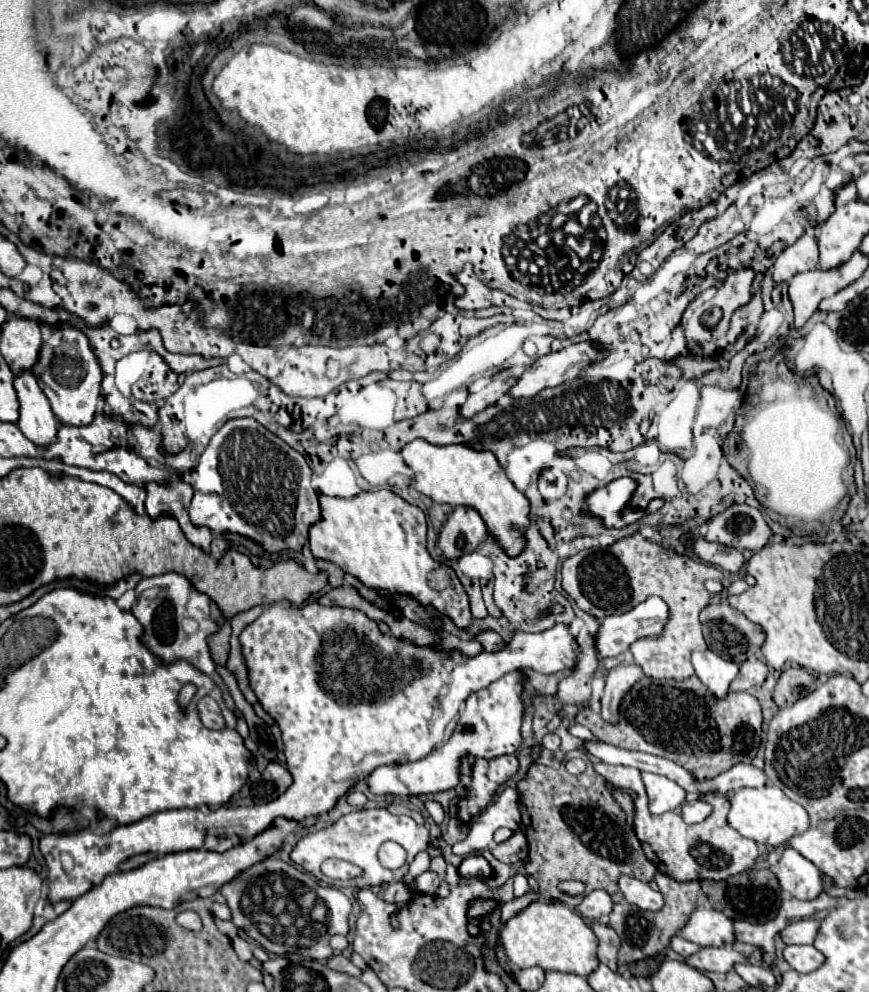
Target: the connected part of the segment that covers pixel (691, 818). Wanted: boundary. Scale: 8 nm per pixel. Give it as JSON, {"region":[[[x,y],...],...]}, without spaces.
{"region":[[[692,800],[682,806],[682,818],[686,824],[698,824],[712,814],[712,806],[704,800]]]}

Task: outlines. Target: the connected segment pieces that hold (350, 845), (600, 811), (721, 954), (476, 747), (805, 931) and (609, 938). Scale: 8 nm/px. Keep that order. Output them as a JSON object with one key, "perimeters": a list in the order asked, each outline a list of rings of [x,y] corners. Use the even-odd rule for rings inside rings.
{"perimeters":[[[[374,808],[374,810],[358,810],[358,812],[350,812],[346,816],[342,816],[338,822],[314,832],[314,834],[306,834],[302,836],[290,858],[294,864],[302,866],[308,874],[316,876],[318,880],[330,884],[330,886],[336,886],[336,888],[342,888],[342,886],[352,886],[352,888],[366,888],[366,886],[380,886],[380,884],[390,884],[390,882],[398,882],[402,880],[402,876],[406,874],[408,870],[408,864],[414,860],[414,856],[422,850],[426,850],[430,844],[430,834],[428,834],[428,828],[426,826],[420,826],[416,824],[410,816],[394,816],[390,814],[386,808]],[[386,840],[392,840],[392,842],[398,842],[400,846],[404,846],[404,850],[408,850],[408,862],[398,868],[398,870],[388,870],[384,868],[380,862],[378,862],[378,848],[382,842]],[[326,858],[340,858],[340,860],[346,860],[346,862],[352,862],[356,866],[362,868],[362,876],[358,878],[358,884],[346,884],[346,882],[340,882],[340,880],[332,880],[332,878],[326,878],[322,872],[320,872],[320,866]]],[[[572,750],[564,758],[570,760],[576,756],[586,762],[586,772],[580,776],[568,774],[564,762],[558,770],[534,762],[528,770],[528,778],[518,782],[522,810],[520,828],[530,848],[526,874],[538,880],[540,896],[546,902],[560,900],[560,904],[568,906],[580,904],[582,896],[560,896],[556,890],[560,880],[580,880],[586,892],[602,888],[614,902],[620,902],[622,892],[618,888],[618,878],[626,874],[642,882],[652,882],[656,866],[644,856],[634,830],[626,822],[626,812],[614,798],[614,788],[594,772],[588,754],[584,750]]],[[[702,948],[698,954],[690,956],[686,962],[702,972],[728,972],[734,968],[734,964],[748,962],[748,956],[726,948]]],[[[514,670],[504,674],[500,680],[492,682],[488,688],[482,688],[468,696],[464,712],[458,716],[454,734],[446,744],[434,748],[430,756],[410,764],[398,766],[380,766],[368,776],[368,786],[374,794],[434,794],[442,790],[450,790],[458,784],[458,766],[464,754],[481,756],[482,758],[498,758],[504,754],[514,754],[522,744],[522,710],[524,704],[520,700],[520,692],[524,688],[524,676]]],[[[802,918],[802,920],[792,920],[780,932],[780,936],[782,936],[782,940],[786,944],[812,944],[818,930],[820,930],[820,920],[816,920],[816,918]]],[[[594,922],[590,928],[594,930],[594,934],[598,936],[598,942],[600,942],[598,960],[616,972],[616,956],[618,956],[618,948],[620,948],[620,938],[618,938],[616,930],[606,924],[598,924],[598,922]]]]}

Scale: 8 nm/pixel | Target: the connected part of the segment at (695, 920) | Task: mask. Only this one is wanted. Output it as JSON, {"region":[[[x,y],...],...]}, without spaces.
{"region":[[[696,908],[678,934],[698,946],[724,946],[734,942],[732,920],[712,908]]]}

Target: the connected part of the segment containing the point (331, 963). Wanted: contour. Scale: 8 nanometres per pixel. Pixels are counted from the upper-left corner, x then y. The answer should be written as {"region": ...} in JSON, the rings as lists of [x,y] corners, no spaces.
{"region":[[[332,956],[328,960],[328,968],[336,970],[336,972],[344,972],[344,974],[350,974],[350,976],[360,976],[360,970],[350,962],[350,958],[344,958],[344,956]]]}

